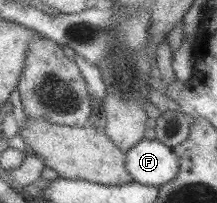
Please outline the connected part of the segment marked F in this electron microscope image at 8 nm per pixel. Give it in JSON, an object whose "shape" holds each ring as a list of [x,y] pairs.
{"shape":[[[143,137],[125,151],[123,166],[132,182],[161,186],[177,174],[179,161],[172,148]]]}

